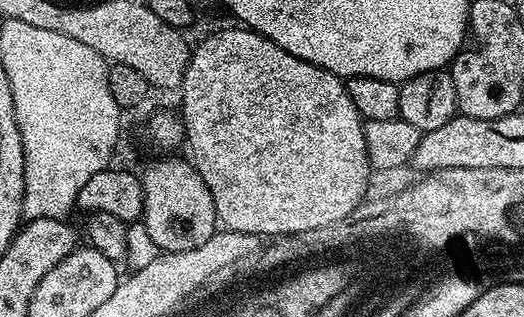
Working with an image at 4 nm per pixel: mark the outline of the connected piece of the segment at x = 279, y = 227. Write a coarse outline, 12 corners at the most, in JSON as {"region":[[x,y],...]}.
{"region":[[254,29],[192,48],[191,164],[218,224],[345,220],[373,176],[335,74]]}

